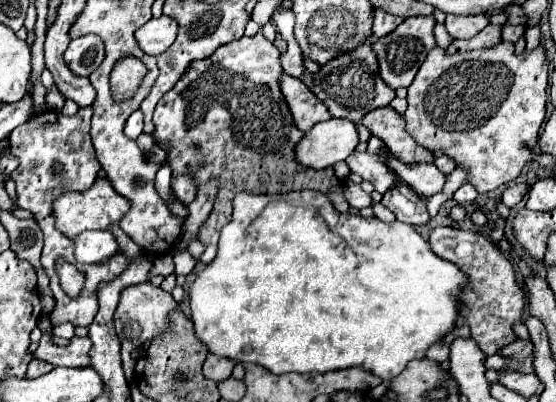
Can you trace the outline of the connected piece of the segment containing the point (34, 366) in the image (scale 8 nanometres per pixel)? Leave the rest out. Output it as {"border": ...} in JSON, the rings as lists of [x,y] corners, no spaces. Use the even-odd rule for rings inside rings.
{"border":[[[31,361],[29,363],[29,371],[27,371],[27,377],[29,379],[35,379],[35,377],[39,377],[39,375],[43,375],[43,373],[47,373],[47,371],[51,371],[53,369],[53,365],[47,365],[45,361]]]}

